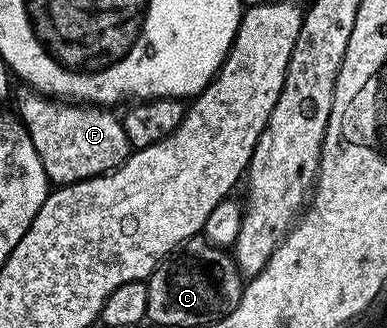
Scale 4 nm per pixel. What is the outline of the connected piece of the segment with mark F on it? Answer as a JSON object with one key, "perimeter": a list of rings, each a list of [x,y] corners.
{"perimeter":[[[25,85],[17,88],[17,118],[36,145],[36,157],[44,165],[51,184],[65,185],[91,179],[104,171],[114,171],[132,150],[122,128],[122,120],[102,105],[83,105],[77,101],[55,101],[51,96]]]}

